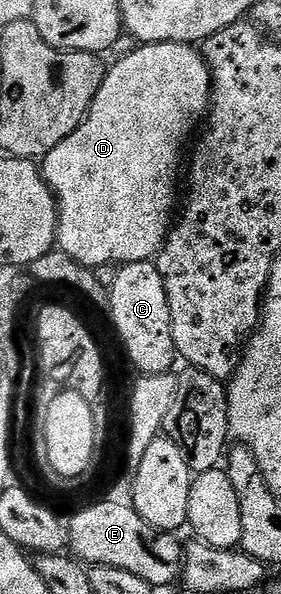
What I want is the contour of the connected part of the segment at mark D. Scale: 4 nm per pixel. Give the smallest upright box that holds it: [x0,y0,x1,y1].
[42,42,212,270]

